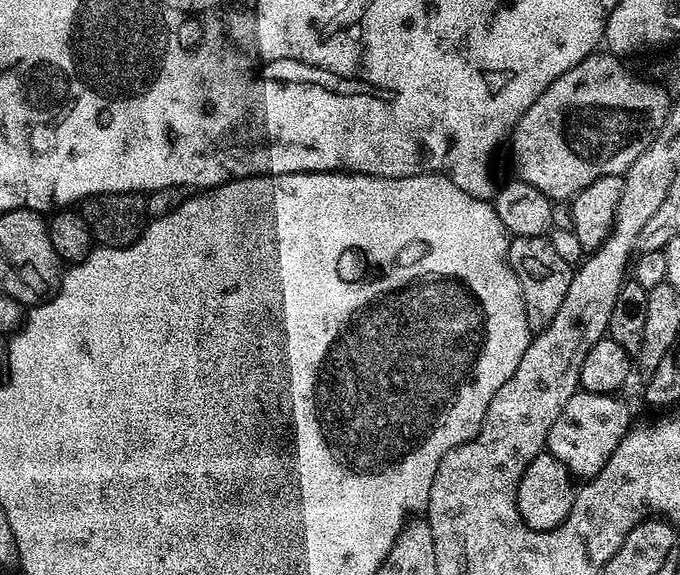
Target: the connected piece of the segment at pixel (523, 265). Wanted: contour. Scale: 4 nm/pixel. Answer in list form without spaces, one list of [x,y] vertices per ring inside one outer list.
[[[512,236],[508,241],[508,265],[518,278],[518,286],[522,286],[522,302],[526,306],[526,322],[532,333],[546,330],[566,298],[566,290],[570,290],[570,282],[574,271],[573,265],[565,262],[555,251],[551,239],[543,236]]]

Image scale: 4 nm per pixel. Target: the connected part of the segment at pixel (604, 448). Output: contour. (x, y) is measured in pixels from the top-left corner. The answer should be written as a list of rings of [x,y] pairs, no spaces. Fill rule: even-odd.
[[[578,390],[566,402],[566,406],[562,406],[558,422],[550,426],[547,451],[557,456],[573,477],[599,477],[611,465],[614,450],[618,450],[618,444],[633,423],[627,402],[620,398],[616,394],[594,394]]]

